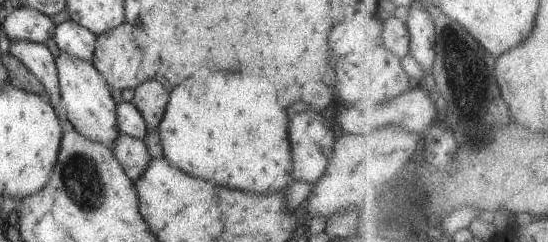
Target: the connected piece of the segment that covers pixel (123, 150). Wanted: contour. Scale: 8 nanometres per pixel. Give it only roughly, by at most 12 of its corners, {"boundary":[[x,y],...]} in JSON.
{"boundary":[[120,133],[112,150],[136,182],[150,164],[143,140]]}

